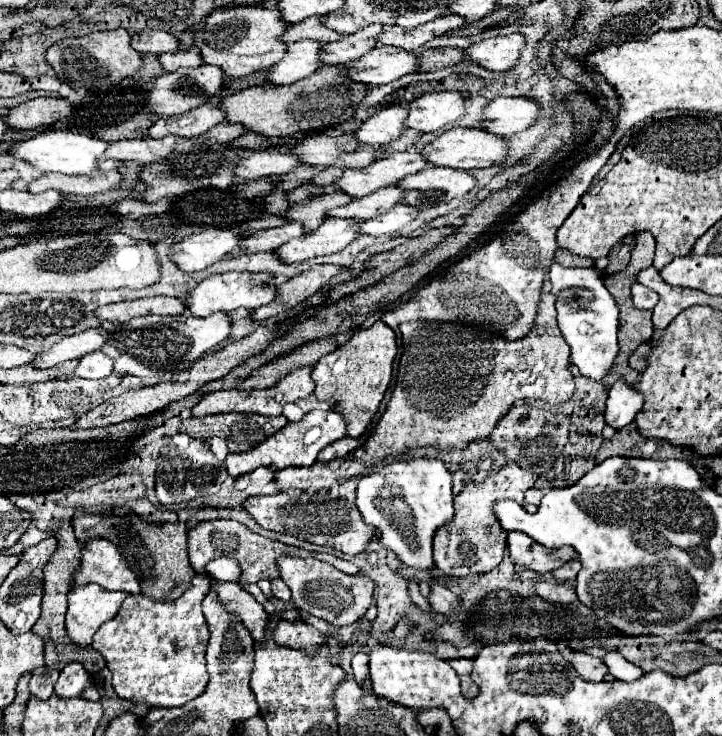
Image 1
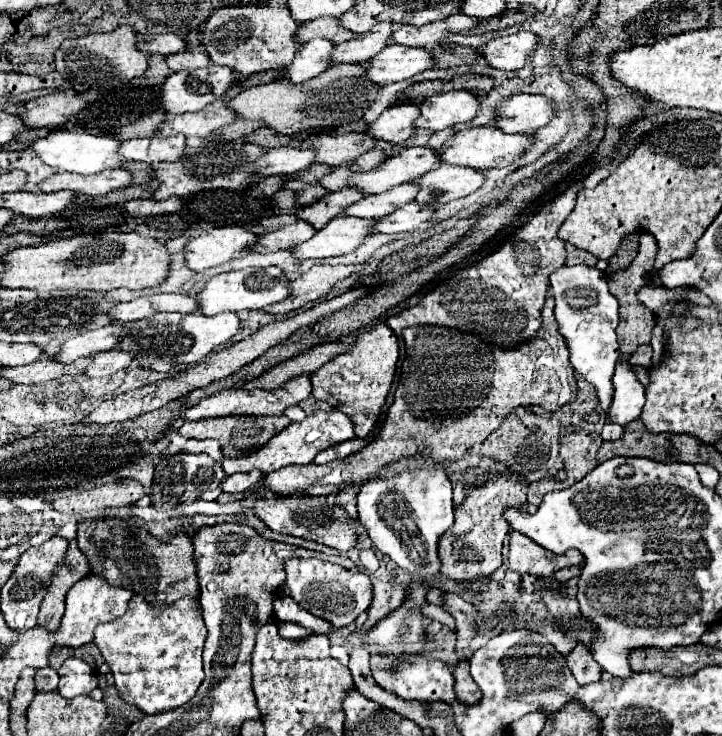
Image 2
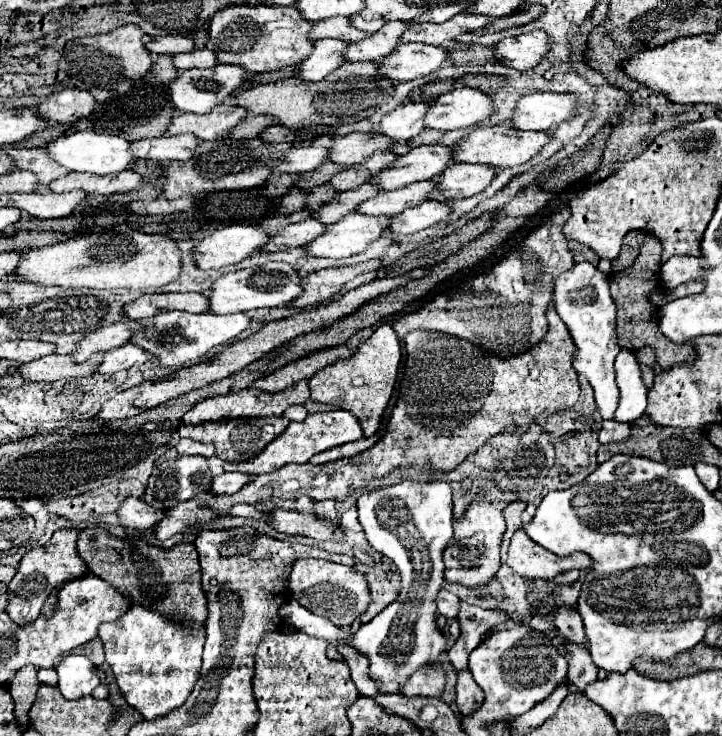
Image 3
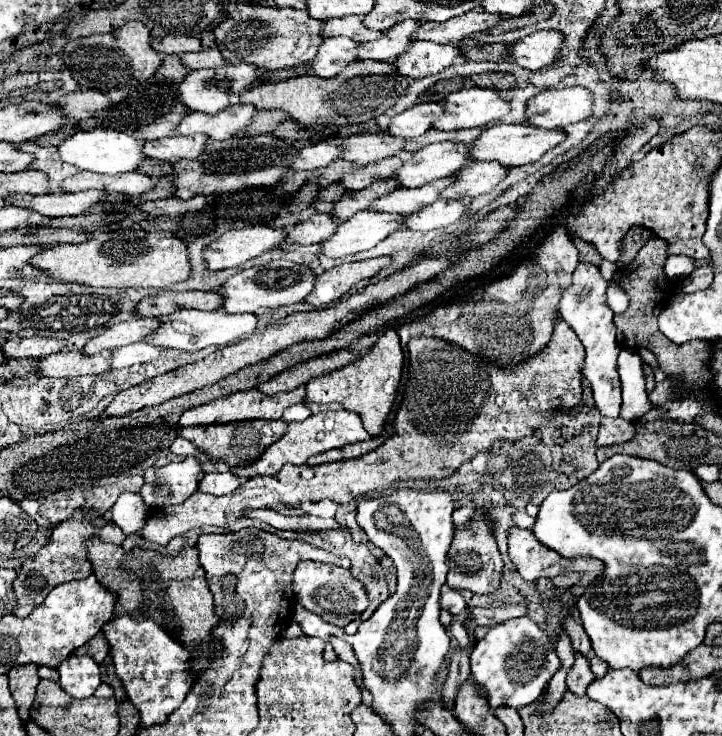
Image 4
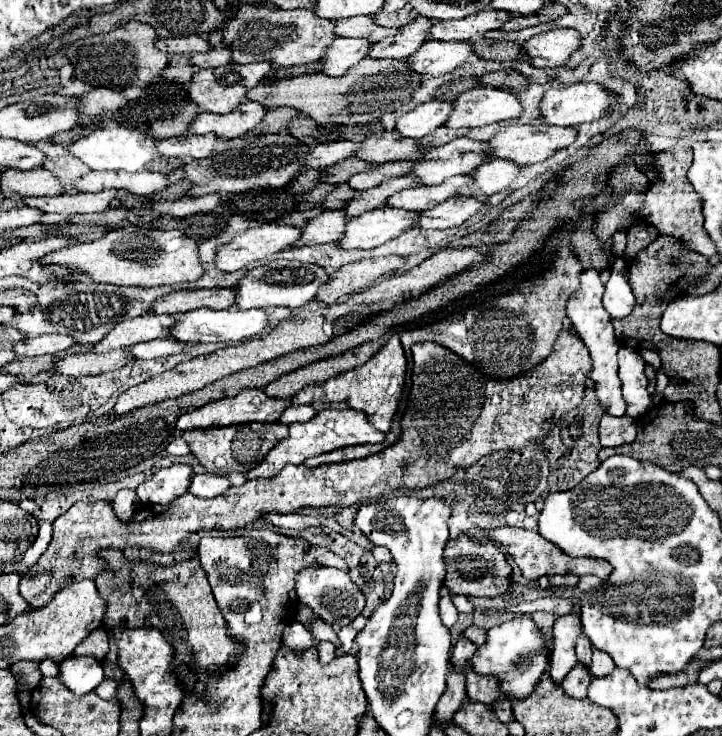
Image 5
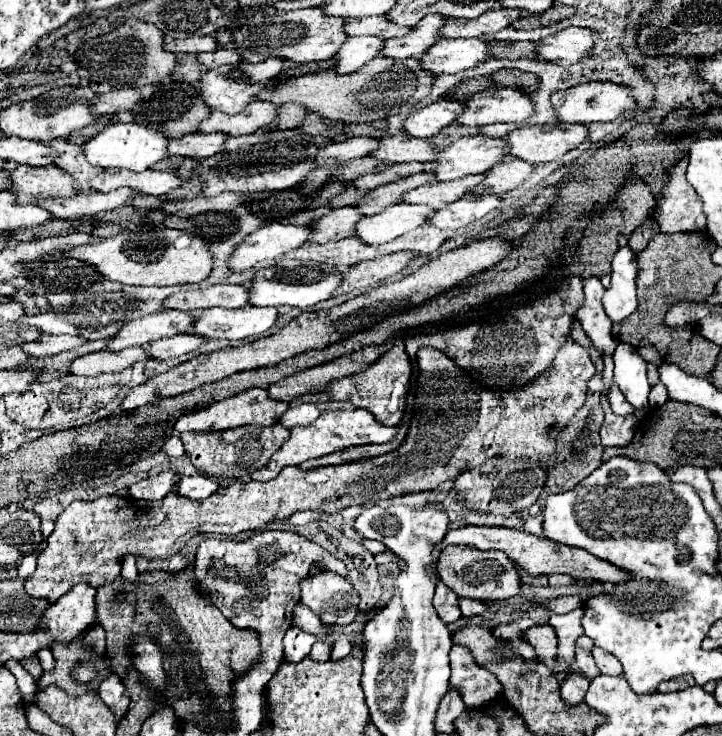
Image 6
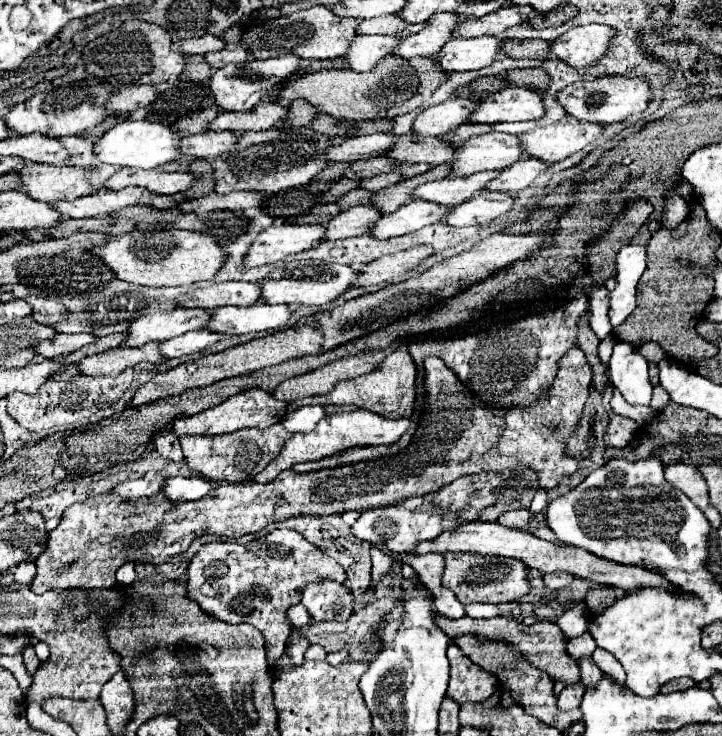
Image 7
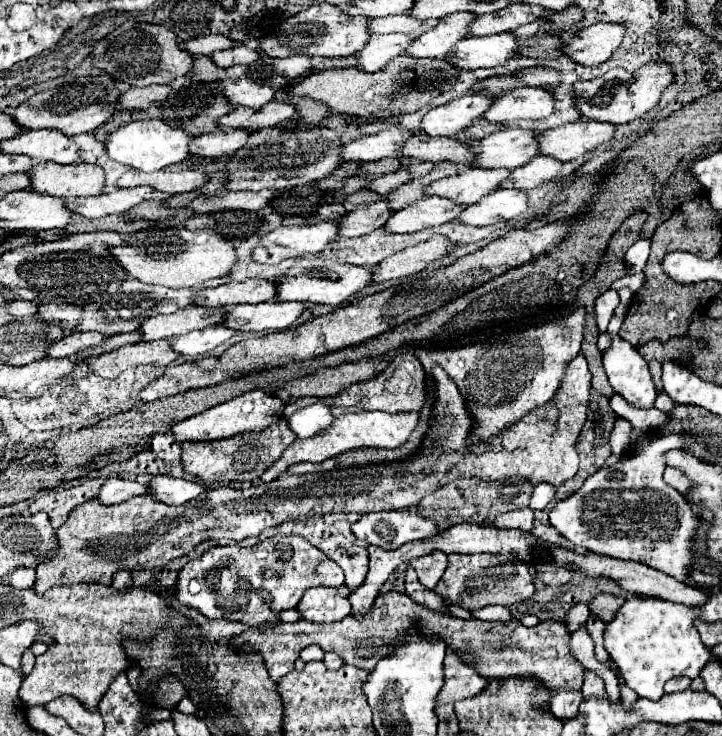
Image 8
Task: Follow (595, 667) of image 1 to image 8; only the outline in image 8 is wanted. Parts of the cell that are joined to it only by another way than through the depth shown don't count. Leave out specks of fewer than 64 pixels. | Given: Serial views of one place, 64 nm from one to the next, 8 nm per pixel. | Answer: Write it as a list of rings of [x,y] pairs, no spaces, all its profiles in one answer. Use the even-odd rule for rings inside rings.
[[[560,692],[552,698],[550,712],[560,720],[572,720],[578,716],[578,706],[582,698],[582,692]]]

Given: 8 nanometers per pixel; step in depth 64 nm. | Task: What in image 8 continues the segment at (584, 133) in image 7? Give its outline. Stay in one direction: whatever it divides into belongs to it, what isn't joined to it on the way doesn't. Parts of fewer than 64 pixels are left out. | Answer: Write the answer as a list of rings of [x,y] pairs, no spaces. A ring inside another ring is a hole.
[[[578,120],[540,134],[540,152],[554,156],[562,162],[584,158],[602,144],[610,144],[616,126],[596,120]]]

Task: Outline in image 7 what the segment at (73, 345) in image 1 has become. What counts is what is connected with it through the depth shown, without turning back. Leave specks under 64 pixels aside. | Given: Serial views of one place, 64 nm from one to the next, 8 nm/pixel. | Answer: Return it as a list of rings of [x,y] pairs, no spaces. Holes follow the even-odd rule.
[[[176,308],[172,312],[158,312],[142,316],[132,322],[130,334],[122,346],[144,346],[146,342],[164,342],[188,330],[200,330],[212,318],[212,310]]]

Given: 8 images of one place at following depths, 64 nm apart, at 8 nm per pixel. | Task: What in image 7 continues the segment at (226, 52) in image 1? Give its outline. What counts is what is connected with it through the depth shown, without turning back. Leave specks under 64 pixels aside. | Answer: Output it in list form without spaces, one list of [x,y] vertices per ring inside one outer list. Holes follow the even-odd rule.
[[[312,6],[308,10],[294,12],[290,16],[270,20],[266,26],[252,26],[244,34],[244,42],[252,50],[254,58],[274,58],[278,54],[296,54],[300,58],[338,58],[346,56],[352,40],[356,40],[356,28],[360,20],[340,18],[326,6]]]

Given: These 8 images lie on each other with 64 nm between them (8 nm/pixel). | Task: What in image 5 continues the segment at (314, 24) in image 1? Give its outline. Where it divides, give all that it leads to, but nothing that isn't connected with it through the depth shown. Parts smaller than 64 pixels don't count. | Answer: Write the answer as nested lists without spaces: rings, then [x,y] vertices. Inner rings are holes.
[[[354,16],[336,22],[336,36],[352,36],[352,38],[368,38],[380,42],[382,38],[394,36],[396,28],[384,28],[374,22],[374,16]]]

